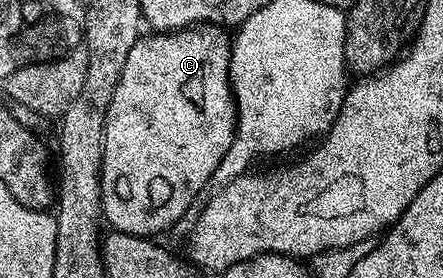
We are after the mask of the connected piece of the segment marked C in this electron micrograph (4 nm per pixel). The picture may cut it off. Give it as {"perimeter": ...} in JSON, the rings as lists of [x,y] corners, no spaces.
{"perimeter":[[[201,24],[195,28],[186,30],[178,30],[175,32],[152,32],[147,36],[142,36],[134,44],[134,48],[130,48],[130,56],[126,56],[126,68],[122,68],[122,76],[118,80],[118,88],[114,88],[114,100],[110,100],[110,112],[106,112],[106,128],[104,129],[104,155],[102,156],[102,172],[100,173],[100,205],[102,207],[103,217],[106,219],[113,231],[122,234],[133,234],[139,238],[152,238],[160,234],[163,230],[168,230],[188,209],[192,206],[192,201],[199,196],[204,190],[204,185],[212,182],[214,172],[218,168],[218,164],[222,164],[222,156],[226,156],[226,152],[230,148],[230,144],[236,135],[236,99],[232,97],[232,83],[228,80],[228,65],[230,64],[230,56],[232,55],[232,44],[229,35],[224,35],[225,31],[215,24]]]}

